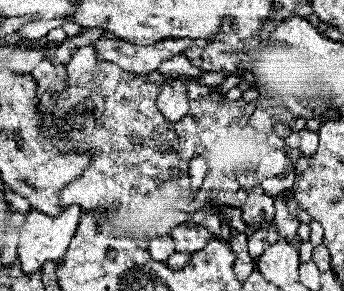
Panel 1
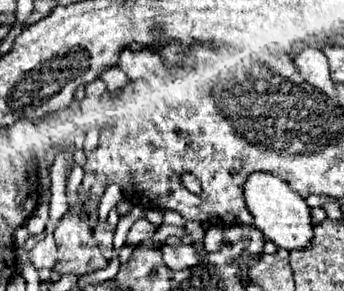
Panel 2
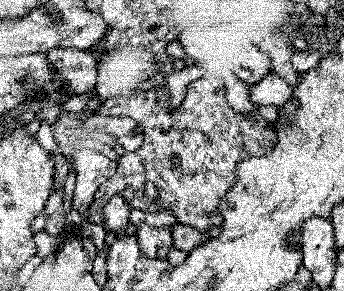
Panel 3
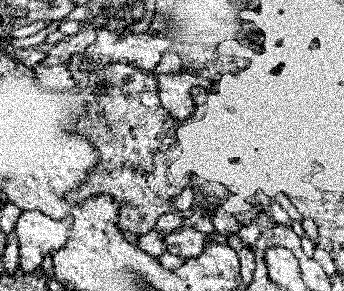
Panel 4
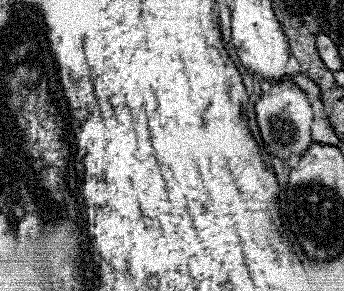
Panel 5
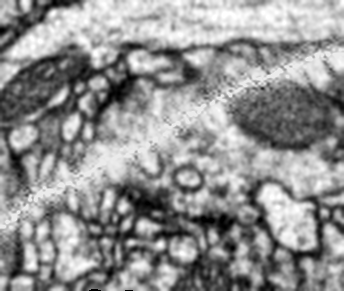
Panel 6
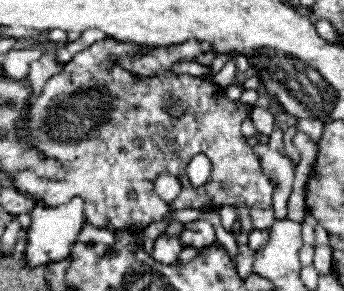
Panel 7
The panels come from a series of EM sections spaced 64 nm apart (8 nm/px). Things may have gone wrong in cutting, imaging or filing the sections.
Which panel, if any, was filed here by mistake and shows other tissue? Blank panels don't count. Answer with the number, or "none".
5

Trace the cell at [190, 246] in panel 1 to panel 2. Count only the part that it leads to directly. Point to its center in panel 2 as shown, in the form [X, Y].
[142, 232]

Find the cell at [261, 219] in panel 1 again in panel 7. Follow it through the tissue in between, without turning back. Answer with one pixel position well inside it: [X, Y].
[110, 130]

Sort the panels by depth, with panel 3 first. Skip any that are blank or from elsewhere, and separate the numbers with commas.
3, 4, 1, 7, 6, 2

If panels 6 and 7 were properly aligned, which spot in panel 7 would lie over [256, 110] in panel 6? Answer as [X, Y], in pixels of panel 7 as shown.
[96, 117]

